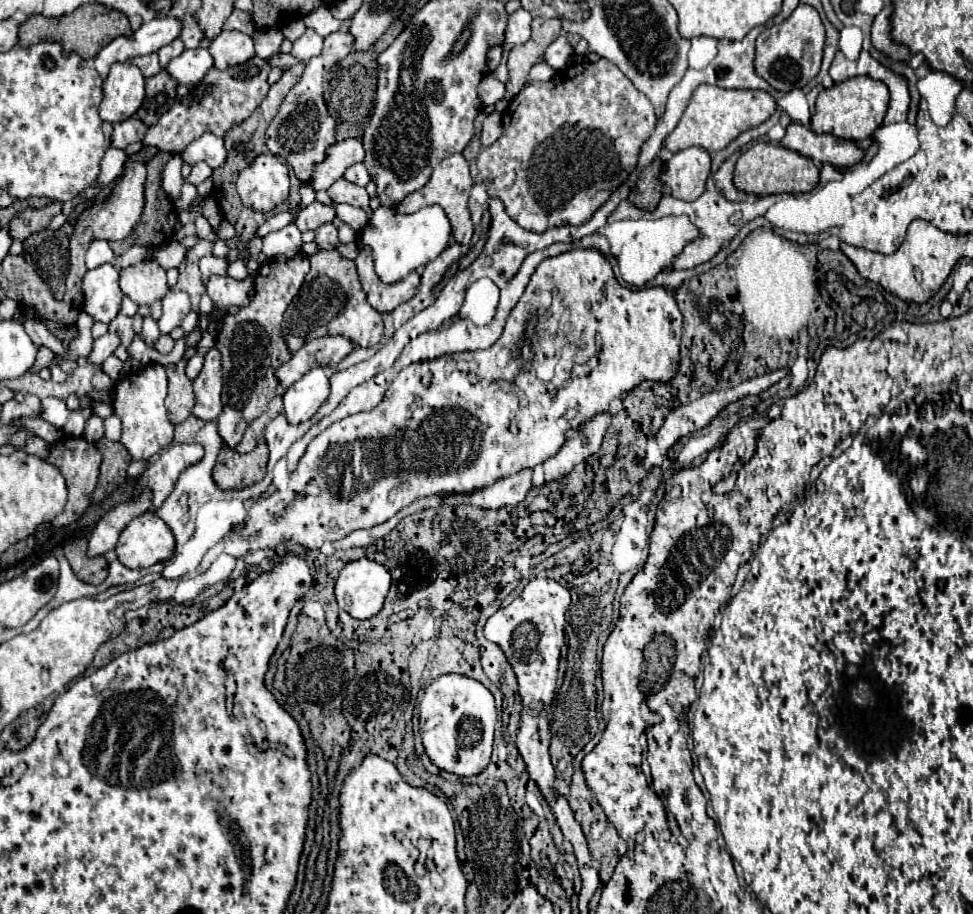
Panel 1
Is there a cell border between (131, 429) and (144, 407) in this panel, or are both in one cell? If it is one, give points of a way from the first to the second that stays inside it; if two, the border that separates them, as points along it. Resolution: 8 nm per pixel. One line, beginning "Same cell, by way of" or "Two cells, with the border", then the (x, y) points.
Same cell, by way of (135, 433), (148, 419)

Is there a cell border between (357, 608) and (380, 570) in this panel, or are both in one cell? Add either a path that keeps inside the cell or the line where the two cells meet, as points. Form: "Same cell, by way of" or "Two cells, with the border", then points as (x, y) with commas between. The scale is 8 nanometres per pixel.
Same cell, by way of (369, 589)

